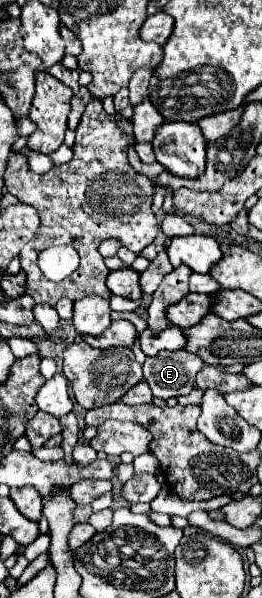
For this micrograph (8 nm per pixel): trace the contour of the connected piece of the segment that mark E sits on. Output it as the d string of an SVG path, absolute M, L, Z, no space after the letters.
M183 350L183 352L159 352L151 356L143 364L143 374L147 384L157 398L173 398L189 394L195 388L195 376L203 368L203 360L199 356Z

